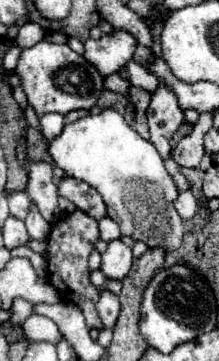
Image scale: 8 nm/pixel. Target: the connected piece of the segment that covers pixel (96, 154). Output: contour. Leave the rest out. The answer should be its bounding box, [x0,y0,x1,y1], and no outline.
[50,109,182,251]

